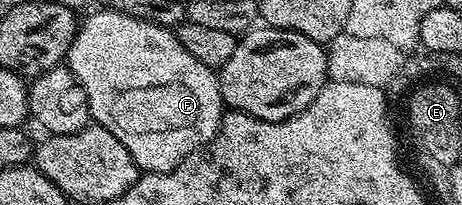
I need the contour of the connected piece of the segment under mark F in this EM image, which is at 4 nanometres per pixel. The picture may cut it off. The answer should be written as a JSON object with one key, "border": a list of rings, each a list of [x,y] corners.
{"border":[[[76,35],[69,47],[67,66],[87,93],[92,122],[107,129],[107,133],[115,133],[142,172],[173,171],[182,159],[206,147],[221,127],[221,86],[217,84],[214,68],[195,61],[195,57],[179,45],[179,41],[161,43],[161,39],[109,39],[109,35]]]}

